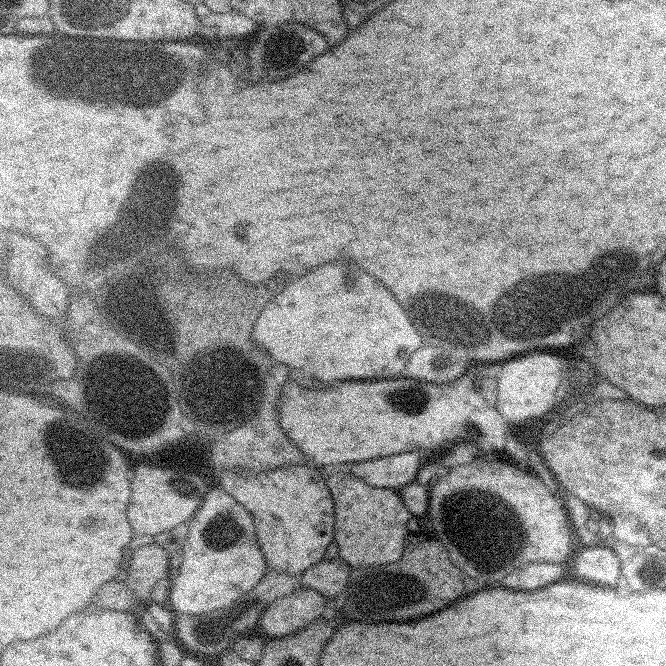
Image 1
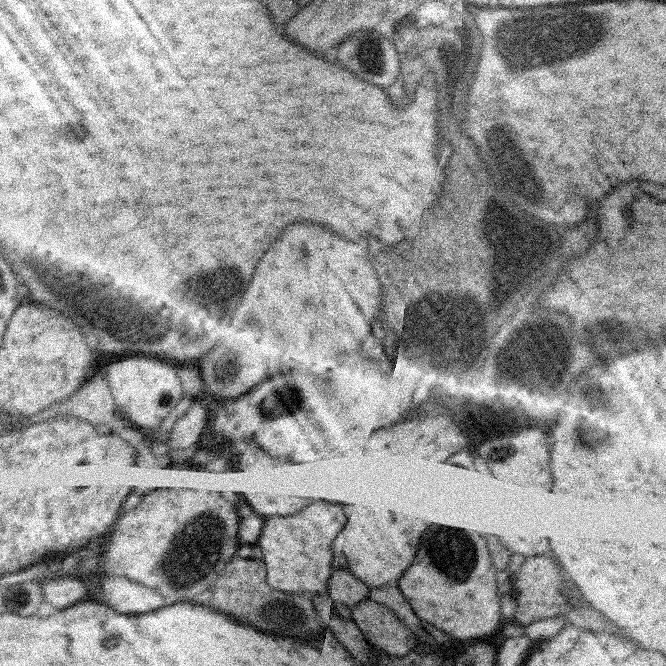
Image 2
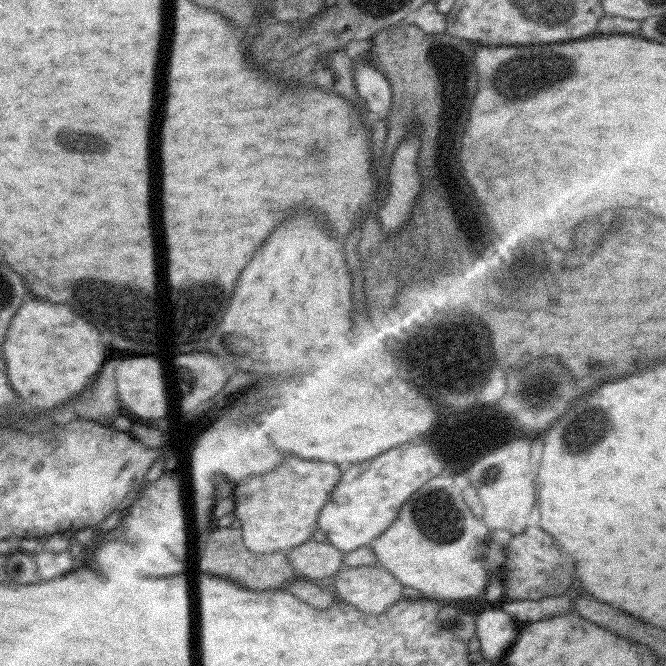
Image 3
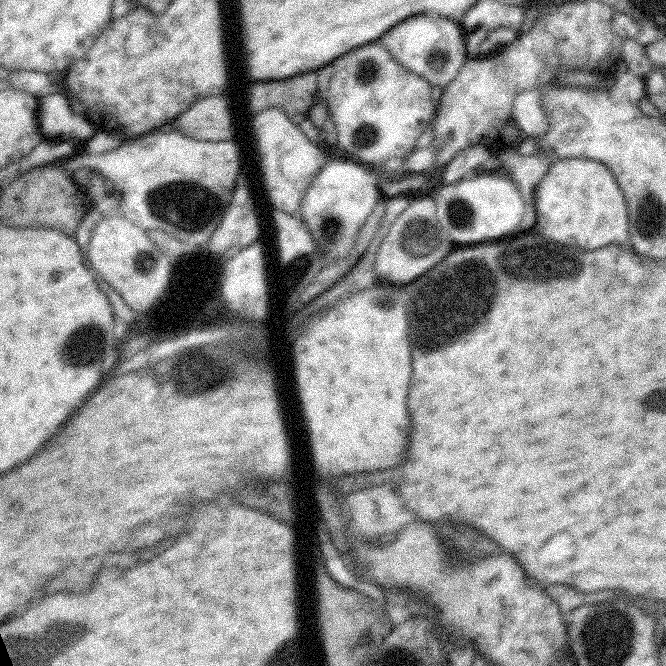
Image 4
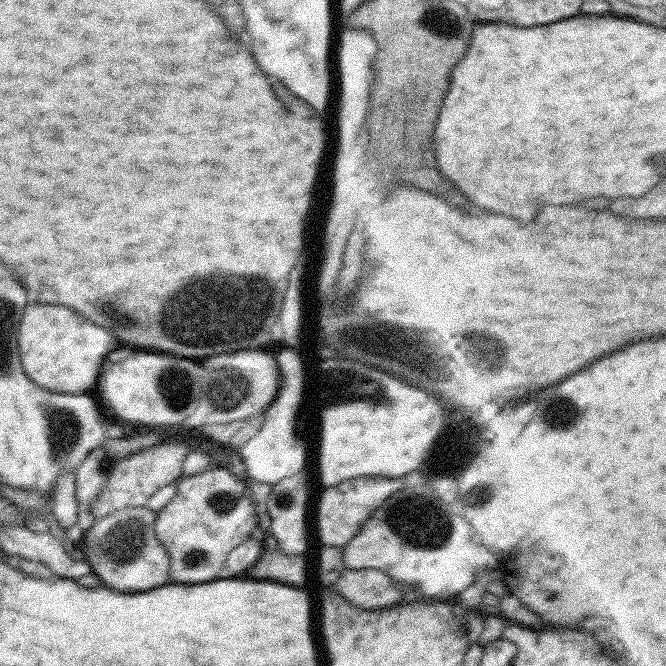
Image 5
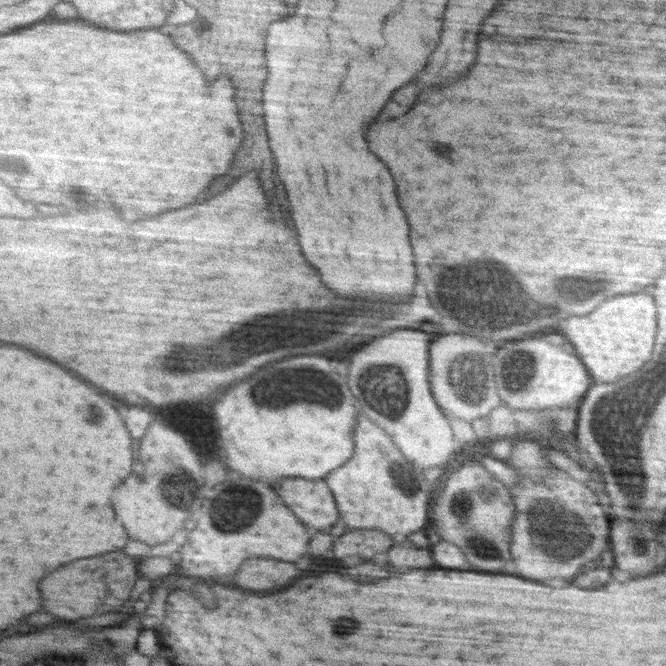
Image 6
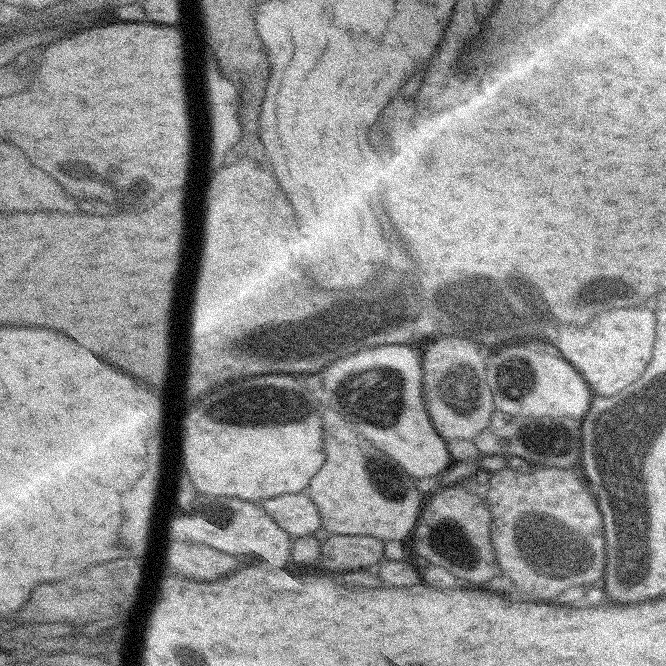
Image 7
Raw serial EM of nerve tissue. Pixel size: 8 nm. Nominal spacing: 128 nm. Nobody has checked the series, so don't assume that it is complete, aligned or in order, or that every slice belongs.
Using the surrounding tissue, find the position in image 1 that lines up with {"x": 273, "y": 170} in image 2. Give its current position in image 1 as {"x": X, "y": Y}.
{"x": 381, "y": 186}

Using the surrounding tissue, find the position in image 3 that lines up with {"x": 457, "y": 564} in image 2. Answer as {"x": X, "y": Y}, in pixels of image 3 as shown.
{"x": 444, "y": 533}

